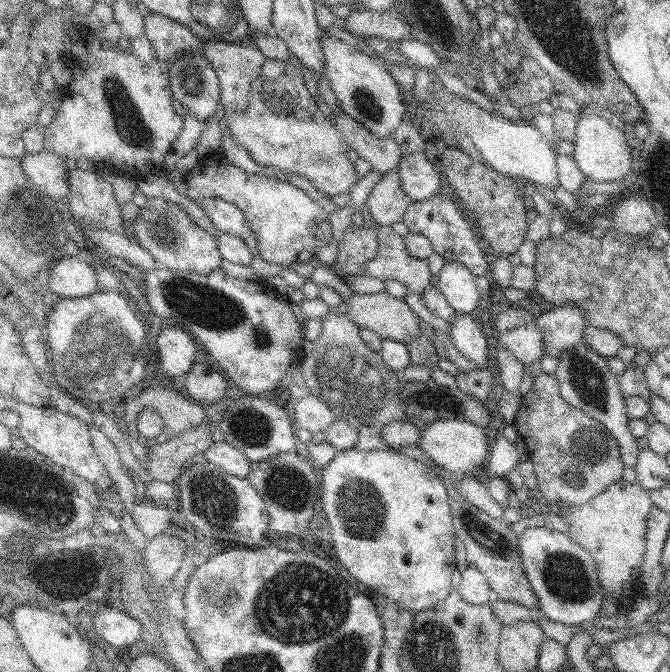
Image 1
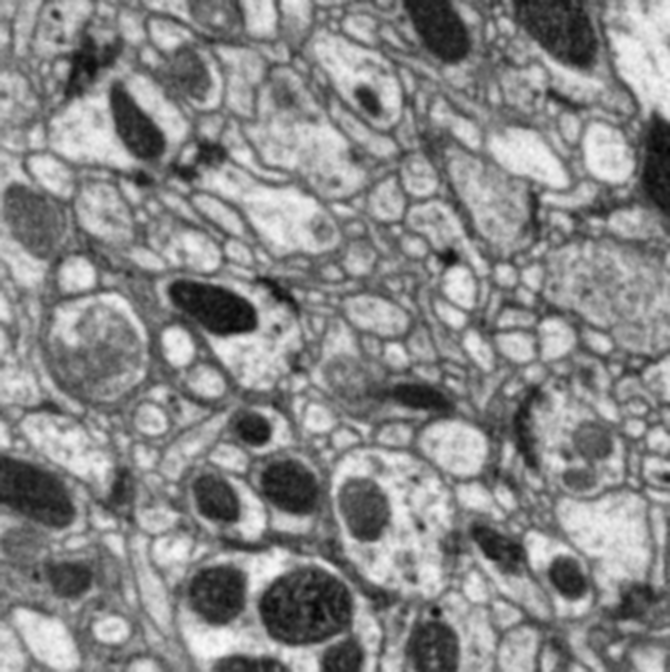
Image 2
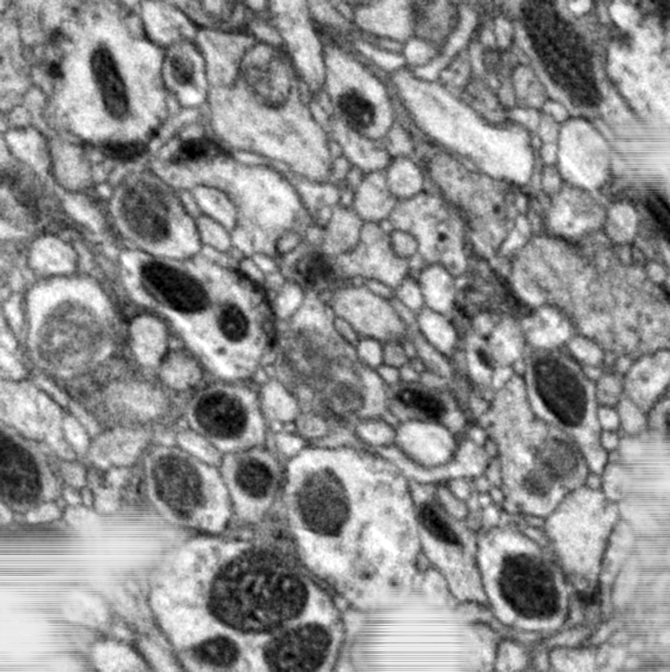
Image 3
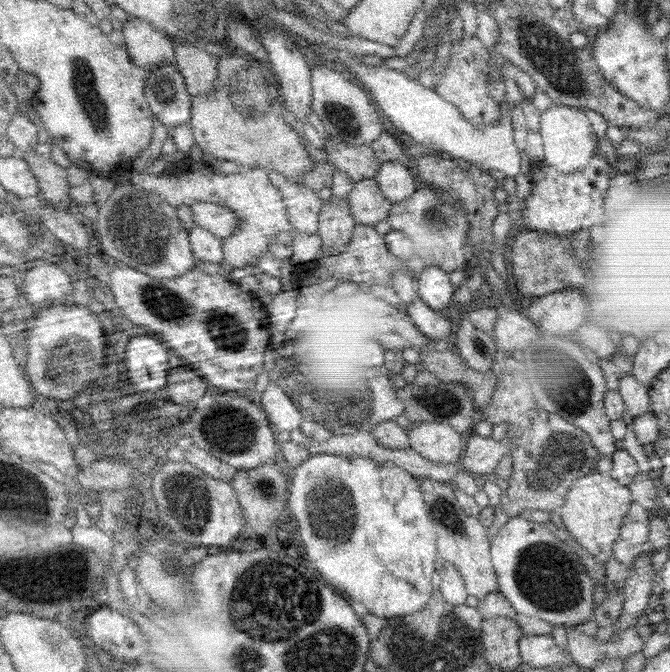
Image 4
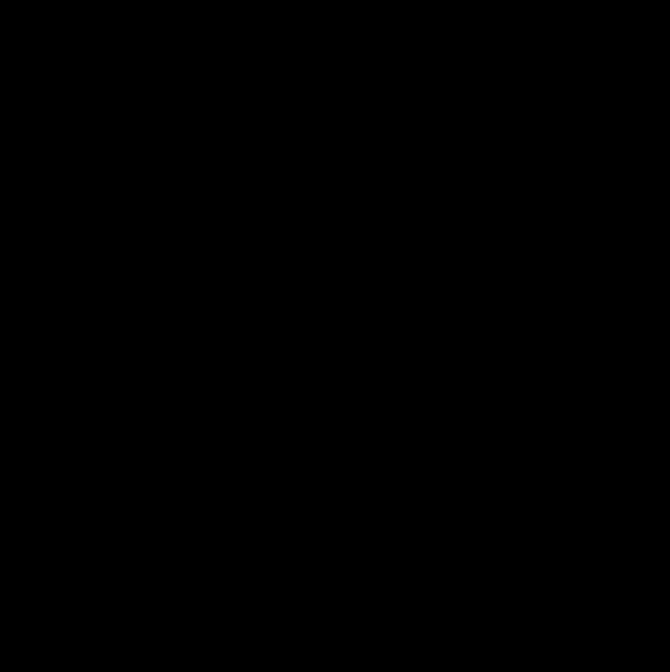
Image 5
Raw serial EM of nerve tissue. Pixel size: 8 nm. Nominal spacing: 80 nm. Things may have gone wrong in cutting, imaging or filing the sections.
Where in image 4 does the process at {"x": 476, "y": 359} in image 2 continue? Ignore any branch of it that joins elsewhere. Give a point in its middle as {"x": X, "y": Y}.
{"x": 432, "y": 322}

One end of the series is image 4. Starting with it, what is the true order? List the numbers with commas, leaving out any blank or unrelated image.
4, 3, 1, 2

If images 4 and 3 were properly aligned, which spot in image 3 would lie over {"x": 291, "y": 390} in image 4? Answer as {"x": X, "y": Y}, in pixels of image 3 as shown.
{"x": 285, "y": 381}

